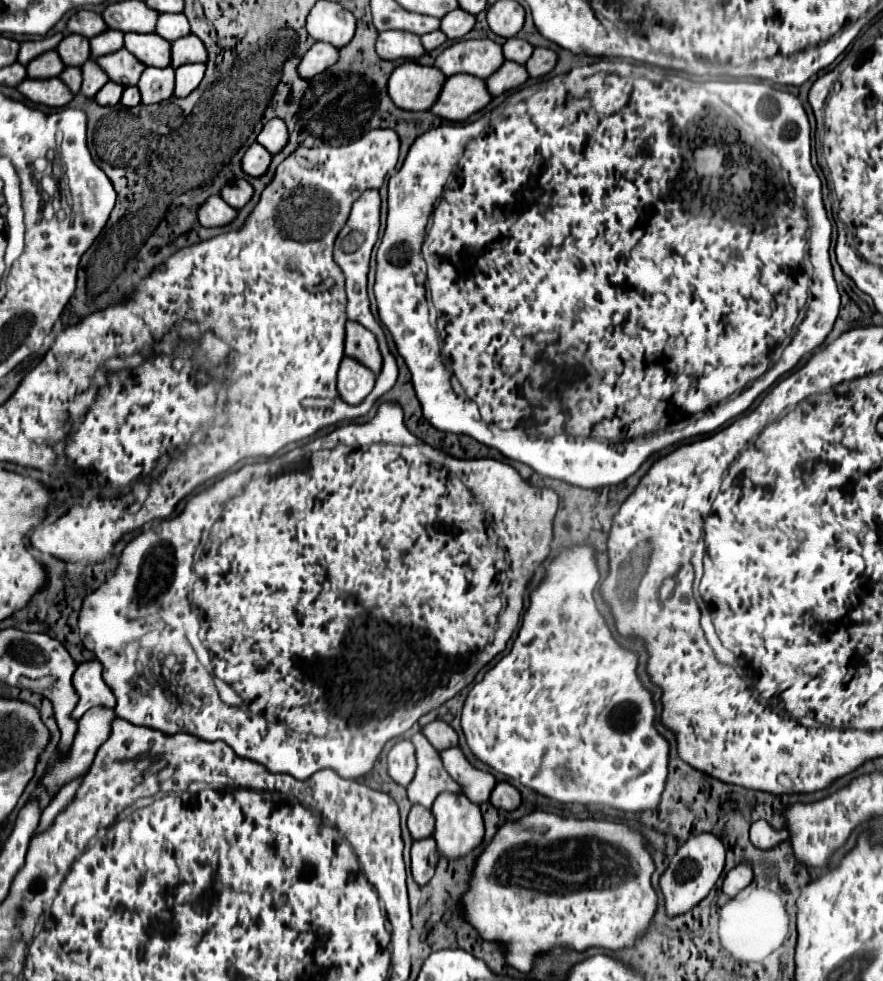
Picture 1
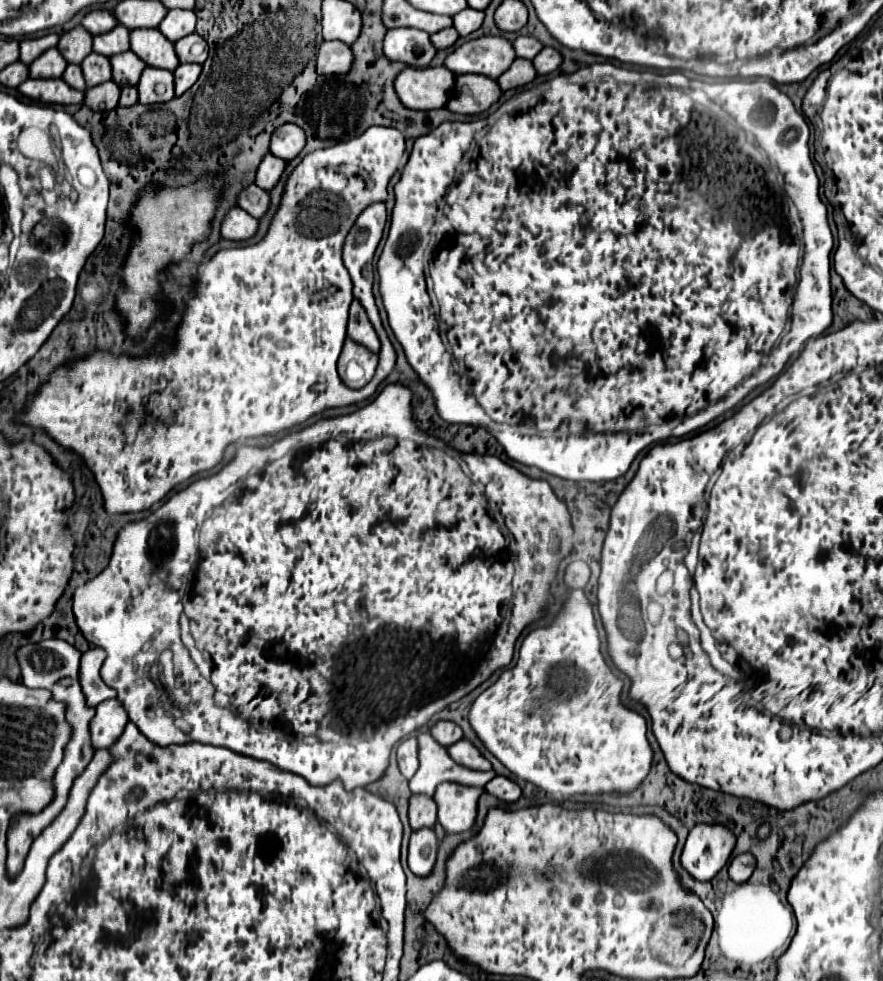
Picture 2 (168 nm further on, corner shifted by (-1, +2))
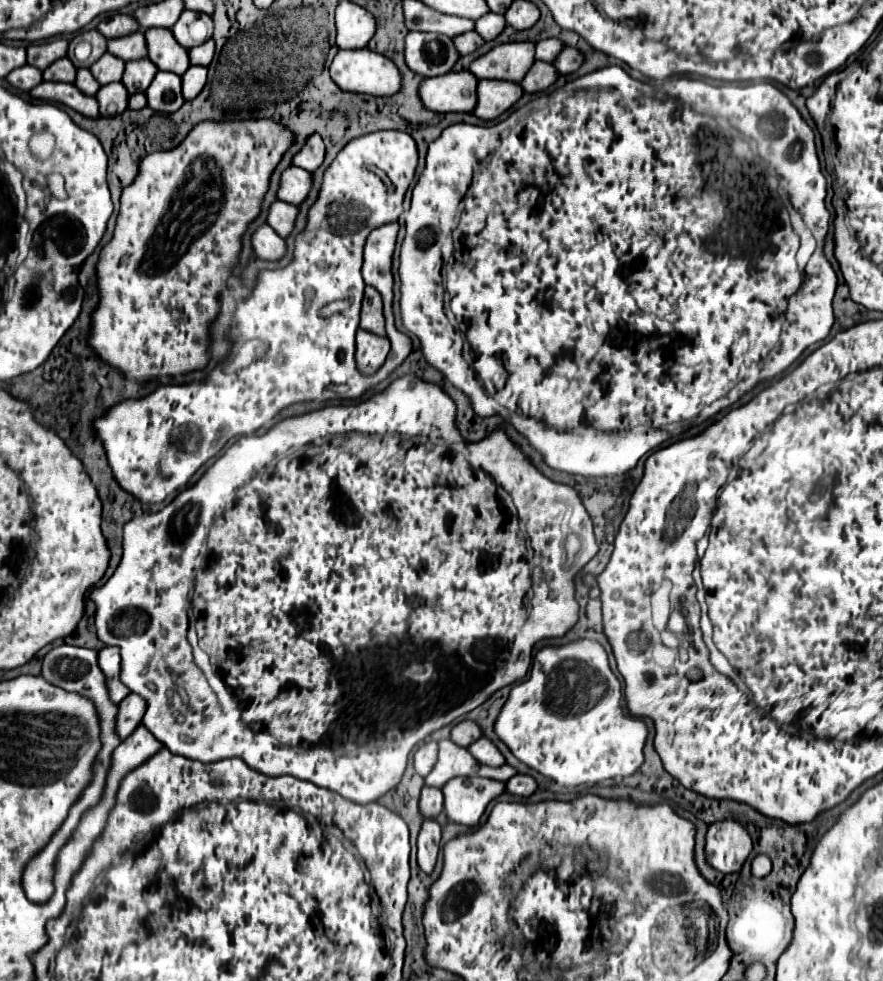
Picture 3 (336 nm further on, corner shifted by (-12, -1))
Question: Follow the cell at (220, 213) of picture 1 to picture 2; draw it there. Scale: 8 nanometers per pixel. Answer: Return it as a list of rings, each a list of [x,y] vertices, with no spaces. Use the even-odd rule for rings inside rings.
[[[233,208],[225,220],[223,220],[223,226],[221,226],[221,234],[223,238],[227,240],[235,240],[235,242],[243,242],[243,240],[249,240],[255,236],[259,228],[259,220],[253,218],[251,214],[247,214],[245,210],[241,208]]]

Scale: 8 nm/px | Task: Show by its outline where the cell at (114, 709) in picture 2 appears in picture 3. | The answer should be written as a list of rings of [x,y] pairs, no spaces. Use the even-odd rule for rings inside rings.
[[[130,693],[120,705],[118,705],[118,715],[116,715],[116,735],[120,739],[126,739],[134,733],[134,729],[140,725],[142,717],[146,713],[146,701],[136,695]]]

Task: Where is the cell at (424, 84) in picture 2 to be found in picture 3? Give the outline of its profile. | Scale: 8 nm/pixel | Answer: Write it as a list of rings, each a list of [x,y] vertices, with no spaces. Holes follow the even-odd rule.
[[[450,71],[440,77],[424,79],[420,83],[418,95],[422,105],[434,113],[470,113],[476,105],[476,83],[478,79],[470,71]]]

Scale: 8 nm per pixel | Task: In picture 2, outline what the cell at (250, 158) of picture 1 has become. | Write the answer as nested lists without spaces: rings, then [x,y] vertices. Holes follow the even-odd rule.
[[[273,154],[265,156],[263,164],[261,164],[261,166],[259,166],[259,170],[257,170],[257,180],[255,180],[255,184],[257,184],[259,188],[267,190],[267,192],[269,192],[269,190],[273,190],[273,188],[277,186],[279,178],[281,178],[281,174],[283,174],[283,170],[285,170],[285,166],[287,166],[287,162],[285,162],[285,160],[275,158]]]

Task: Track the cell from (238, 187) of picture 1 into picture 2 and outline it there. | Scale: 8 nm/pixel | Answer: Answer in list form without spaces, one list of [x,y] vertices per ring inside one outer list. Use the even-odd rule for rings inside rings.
[[[251,184],[249,188],[245,188],[241,194],[239,194],[239,206],[249,212],[253,218],[263,218],[265,212],[269,210],[269,204],[271,204],[271,198],[269,198],[269,192],[261,190],[259,186]]]

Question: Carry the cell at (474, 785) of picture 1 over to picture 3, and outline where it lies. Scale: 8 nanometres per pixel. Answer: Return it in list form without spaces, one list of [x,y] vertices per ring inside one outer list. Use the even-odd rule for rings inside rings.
[[[480,737],[476,743],[472,743],[468,747],[468,753],[480,763],[480,765],[488,765],[488,767],[500,767],[504,765],[504,757],[500,755],[500,751],[496,749],[496,745],[486,739],[486,737]]]

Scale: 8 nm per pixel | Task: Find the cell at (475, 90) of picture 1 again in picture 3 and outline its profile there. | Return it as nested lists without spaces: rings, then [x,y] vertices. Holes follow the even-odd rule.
[[[482,79],[478,81],[478,103],[472,113],[480,119],[492,121],[508,111],[522,97],[522,93],[524,91],[518,83]]]

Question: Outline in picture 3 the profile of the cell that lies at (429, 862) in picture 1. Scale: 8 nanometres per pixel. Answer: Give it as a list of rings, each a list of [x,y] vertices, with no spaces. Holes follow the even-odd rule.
[[[432,819],[422,823],[420,835],[418,835],[418,865],[424,873],[432,873],[436,865],[436,857],[440,851],[440,825]]]

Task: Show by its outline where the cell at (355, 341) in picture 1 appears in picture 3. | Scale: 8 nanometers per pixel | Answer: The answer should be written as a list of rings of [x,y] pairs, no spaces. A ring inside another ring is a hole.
[[[366,287],[366,293],[364,293],[362,313],[360,313],[360,327],[364,331],[386,337],[386,333],[384,333],[384,315],[382,315],[382,299],[380,299],[378,291],[372,289],[372,287]]]

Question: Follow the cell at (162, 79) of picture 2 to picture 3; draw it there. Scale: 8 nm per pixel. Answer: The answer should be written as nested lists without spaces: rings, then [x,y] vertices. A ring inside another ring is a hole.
[[[158,71],[156,79],[150,83],[150,87],[146,91],[146,97],[148,97],[148,105],[154,111],[160,111],[160,113],[178,111],[184,103],[180,77],[176,73]]]

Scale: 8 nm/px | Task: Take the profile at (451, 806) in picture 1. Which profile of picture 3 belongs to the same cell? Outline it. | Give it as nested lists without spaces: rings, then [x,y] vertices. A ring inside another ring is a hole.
[[[454,777],[444,787],[444,811],[452,823],[476,827],[488,803],[504,791],[504,783],[482,777]]]

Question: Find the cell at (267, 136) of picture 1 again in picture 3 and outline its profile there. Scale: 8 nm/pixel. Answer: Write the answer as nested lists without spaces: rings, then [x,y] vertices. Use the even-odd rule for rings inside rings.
[[[310,135],[308,143],[304,143],[304,147],[292,159],[296,167],[302,167],[310,173],[316,171],[322,161],[324,161],[324,141],[320,135]]]

